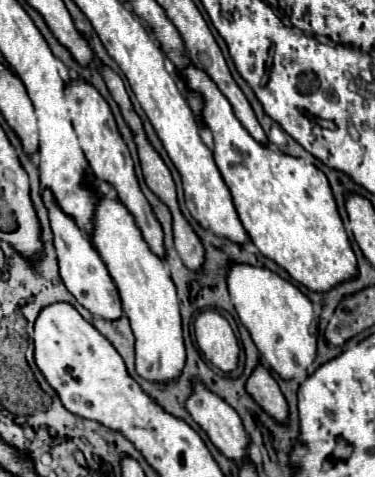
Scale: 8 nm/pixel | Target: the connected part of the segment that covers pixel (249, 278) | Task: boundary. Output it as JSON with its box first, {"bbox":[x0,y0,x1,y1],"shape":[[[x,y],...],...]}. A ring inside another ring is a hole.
{"bbox":[227,264,317,380],"shape":[[[233,264],[229,268],[227,286],[239,320],[249,330],[265,364],[283,380],[305,376],[317,354],[317,334],[311,328],[315,312],[309,298],[275,272],[247,264]]]}

